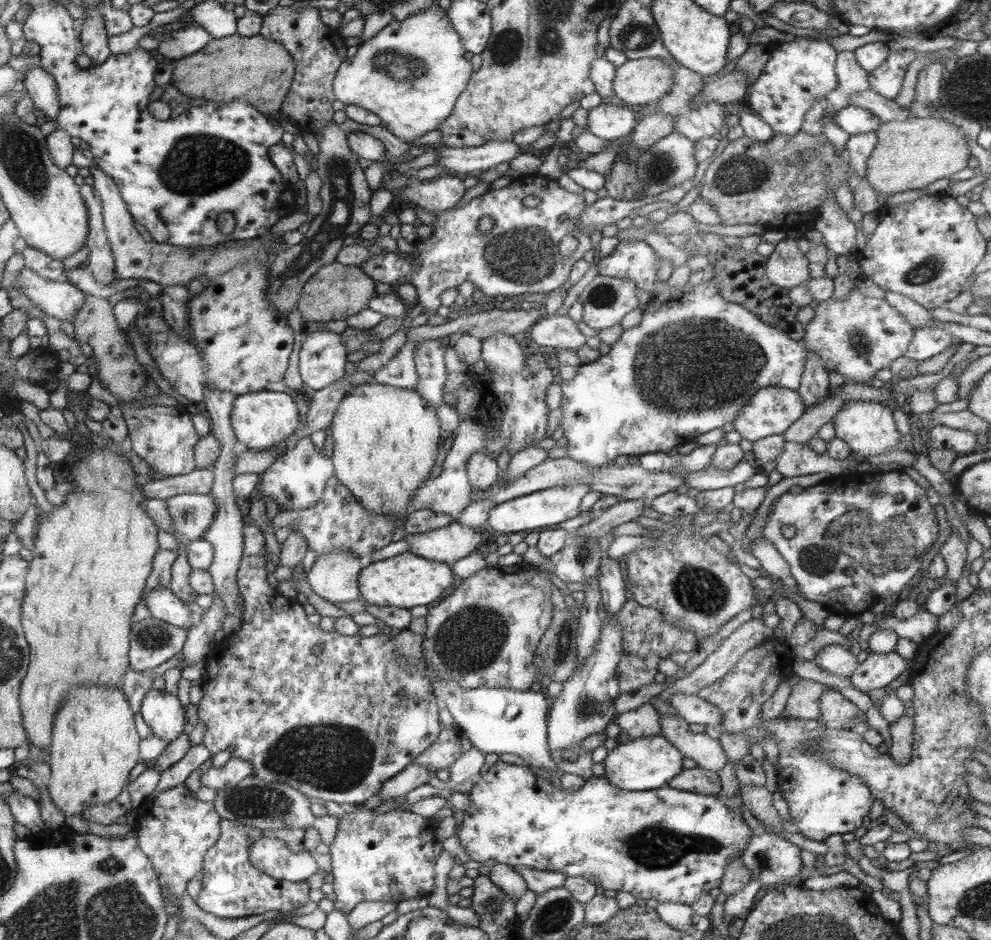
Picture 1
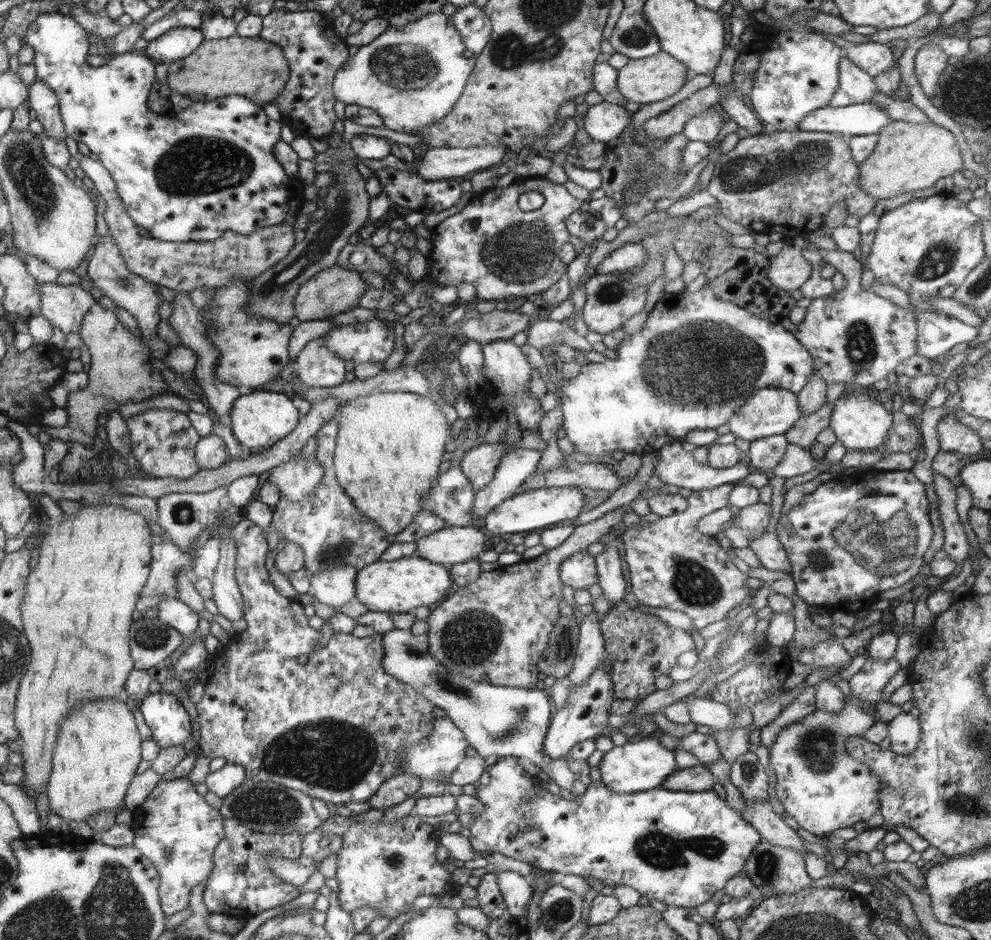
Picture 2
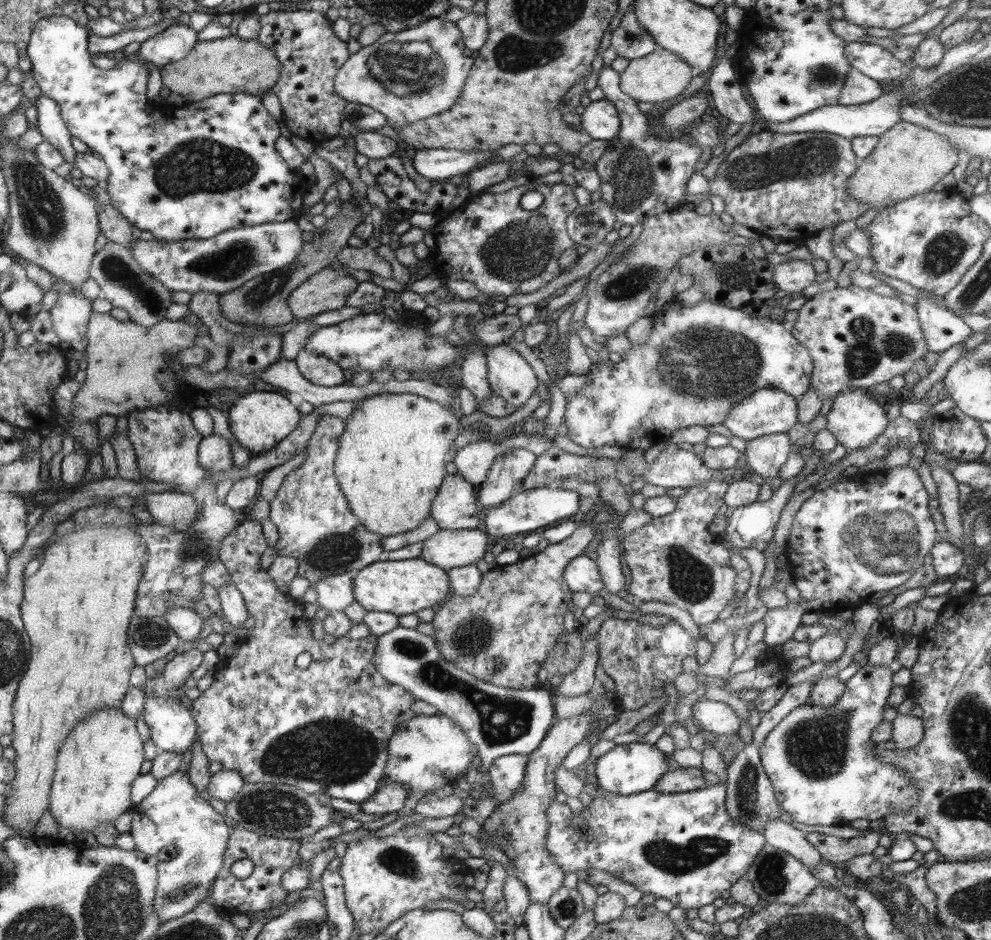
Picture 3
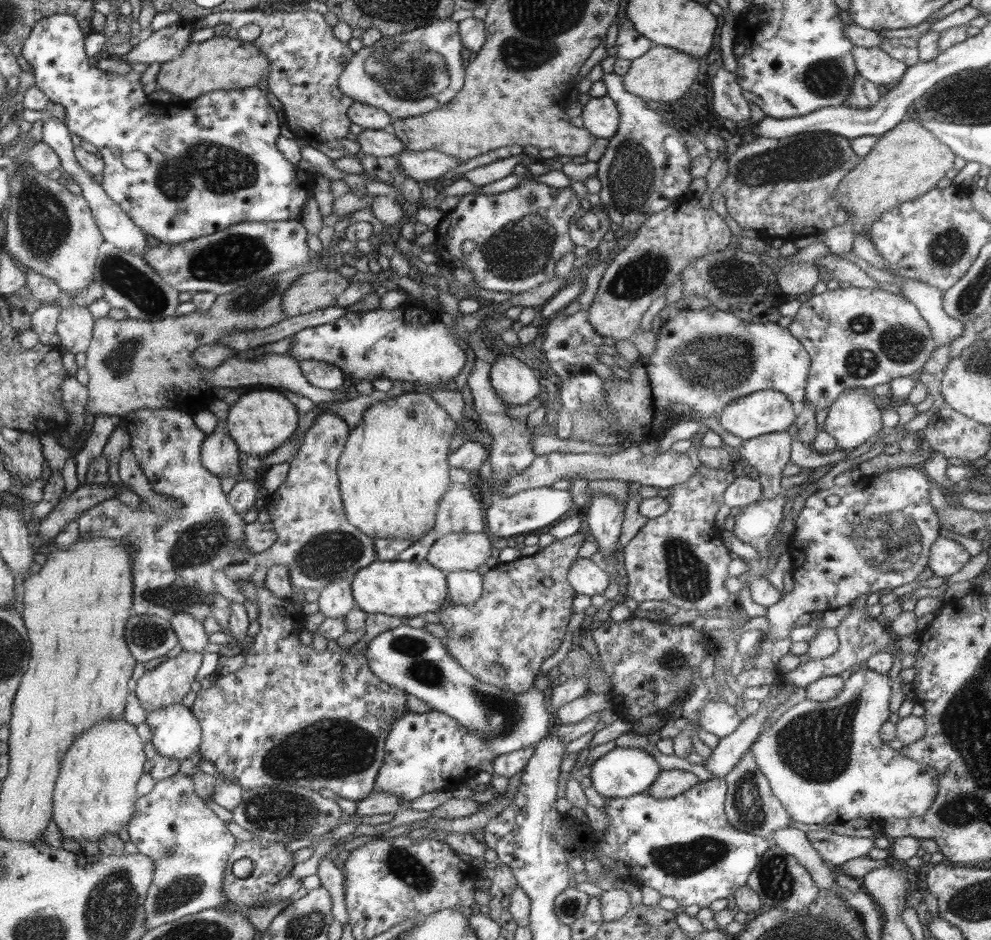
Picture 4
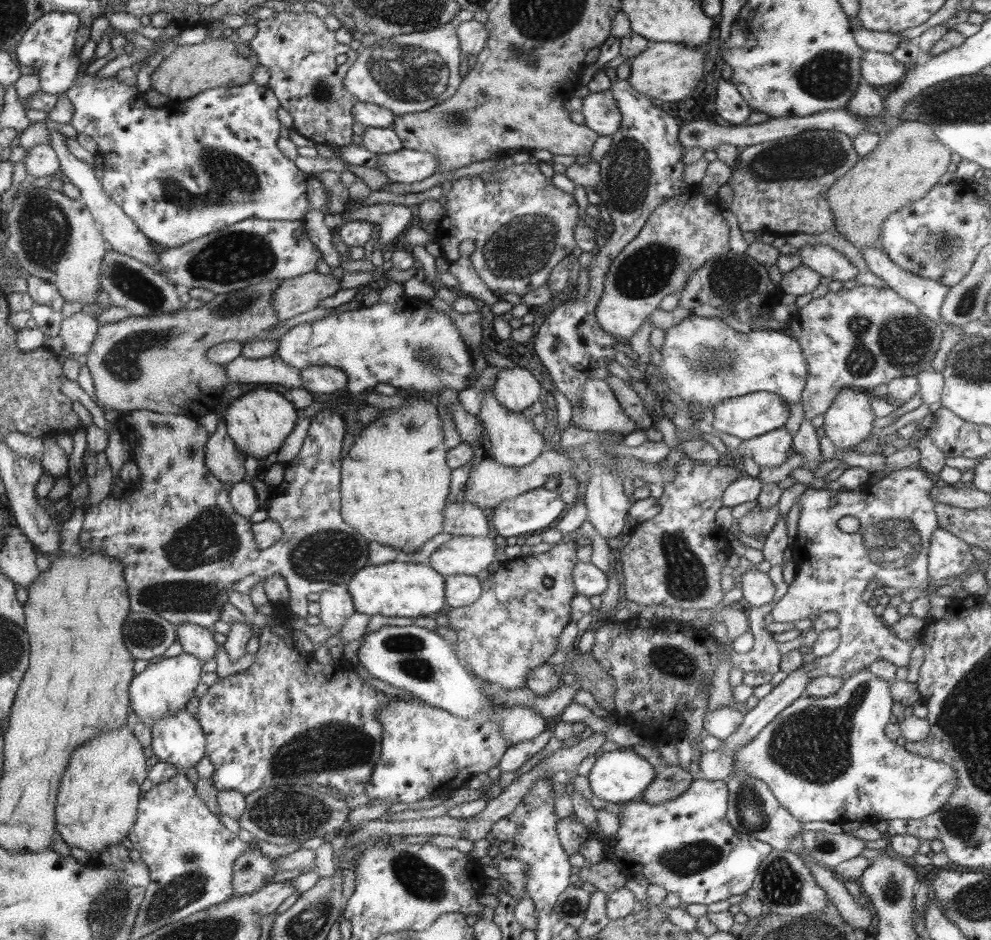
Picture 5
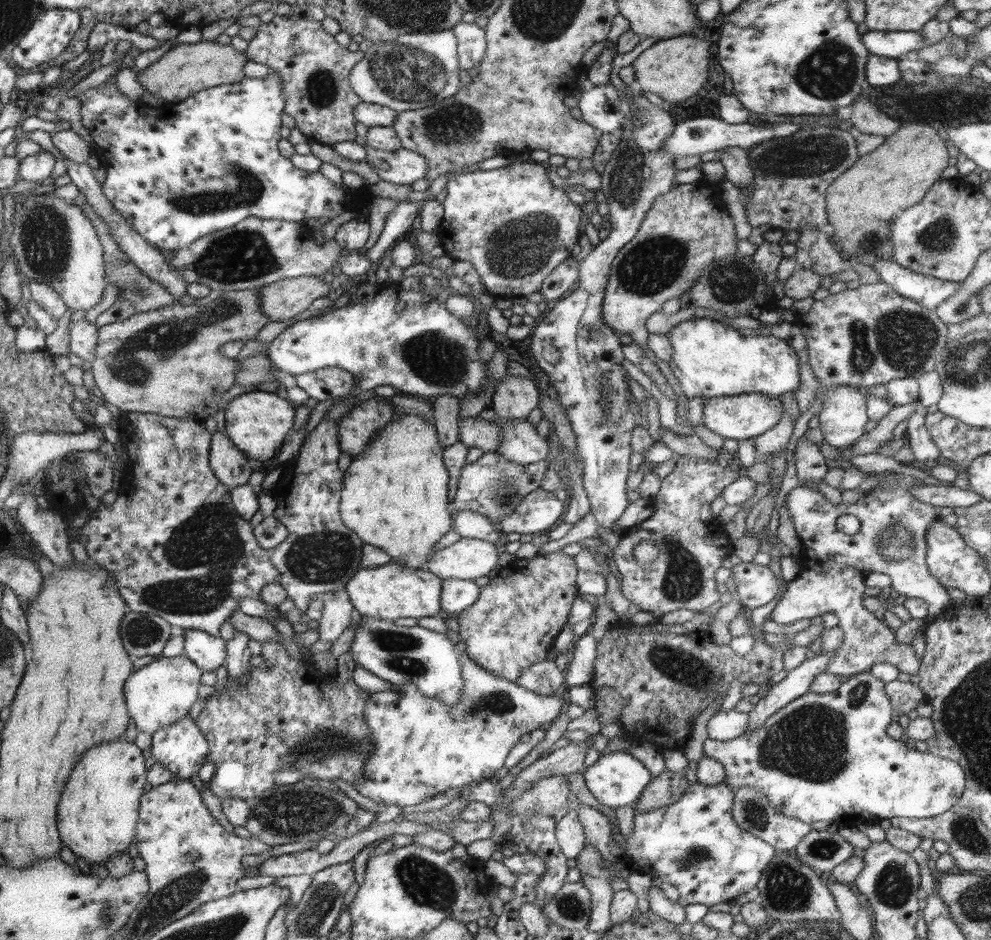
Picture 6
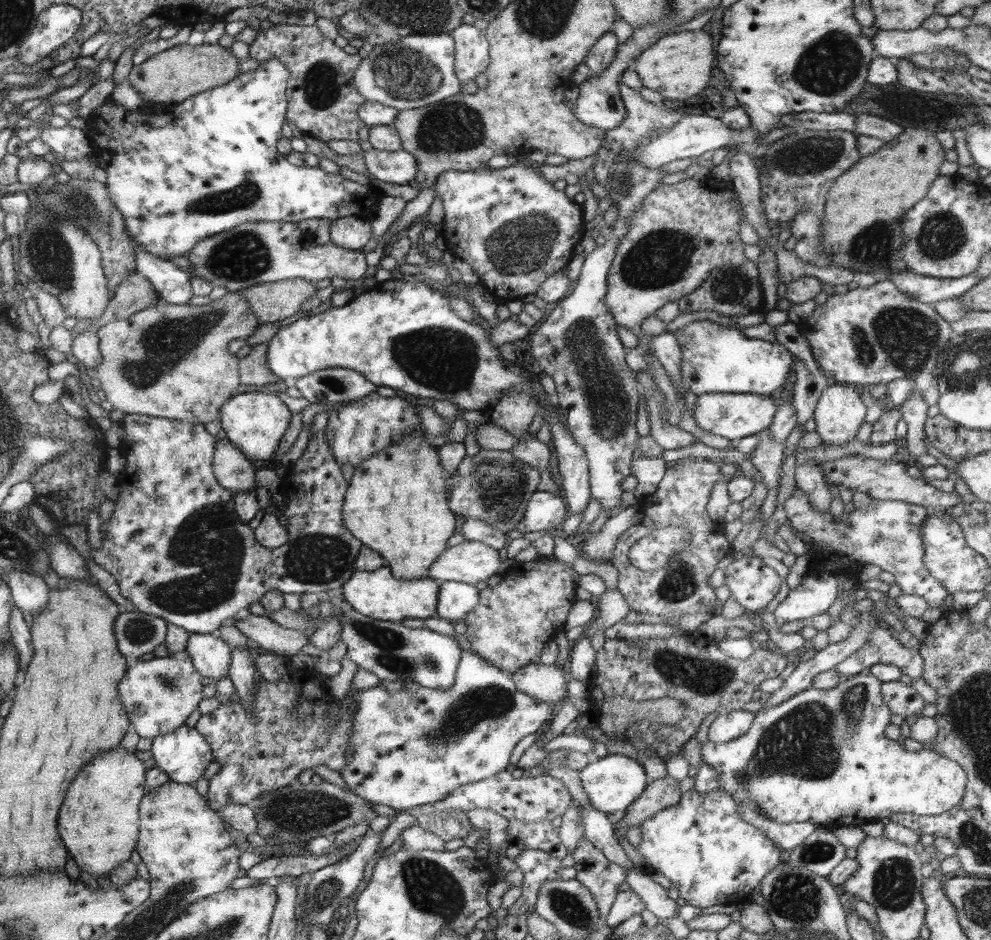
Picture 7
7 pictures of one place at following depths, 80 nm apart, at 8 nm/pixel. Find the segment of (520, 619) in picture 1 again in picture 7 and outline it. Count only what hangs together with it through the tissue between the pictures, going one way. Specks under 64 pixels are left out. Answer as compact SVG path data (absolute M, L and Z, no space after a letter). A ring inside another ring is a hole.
M554 556L536 558L534 561L516 561L501 575L501 581L493 587L479 591L478 606L471 610L464 620L468 626L465 636L472 643L473 654L480 655L486 662L494 663L499 669L514 674L523 666L538 663L540 654L559 631L564 630L569 610L577 601L575 590L578 586L573 577L576 572Z

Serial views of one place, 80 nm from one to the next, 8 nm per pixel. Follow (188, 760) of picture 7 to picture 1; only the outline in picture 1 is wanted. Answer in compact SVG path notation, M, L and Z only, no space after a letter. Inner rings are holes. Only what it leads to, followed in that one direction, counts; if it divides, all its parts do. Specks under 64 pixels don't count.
M151 688L143 698L139 713L143 716L146 724L150 725L153 730L153 736L157 736L168 743L176 741L178 737L184 732L184 724L187 724L184 718L184 710L180 710L180 702L176 696L168 694L163 690Z

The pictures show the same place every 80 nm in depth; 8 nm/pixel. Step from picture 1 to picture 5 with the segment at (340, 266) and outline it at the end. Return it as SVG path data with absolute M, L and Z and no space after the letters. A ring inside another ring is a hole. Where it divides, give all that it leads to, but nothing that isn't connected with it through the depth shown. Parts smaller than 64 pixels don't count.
M317 270L300 277L281 279L271 296L277 320L290 320L316 309L325 298L338 292L340 282L334 275L324 275Z

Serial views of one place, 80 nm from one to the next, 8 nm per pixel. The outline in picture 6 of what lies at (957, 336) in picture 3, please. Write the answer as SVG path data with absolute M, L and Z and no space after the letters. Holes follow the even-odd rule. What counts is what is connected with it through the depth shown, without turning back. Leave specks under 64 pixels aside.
M877 258L872 266L880 281L892 286L904 298L919 302L928 310L935 310L944 300L960 290L963 282L943 281L939 278L918 274L912 269L900 266L894 260Z

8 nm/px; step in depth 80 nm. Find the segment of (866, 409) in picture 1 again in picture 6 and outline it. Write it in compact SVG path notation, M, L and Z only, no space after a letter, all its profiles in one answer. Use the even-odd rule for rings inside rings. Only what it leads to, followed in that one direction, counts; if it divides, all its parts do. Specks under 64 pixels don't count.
M838 386L826 394L818 414L823 443L846 450L866 434L868 393L854 386Z

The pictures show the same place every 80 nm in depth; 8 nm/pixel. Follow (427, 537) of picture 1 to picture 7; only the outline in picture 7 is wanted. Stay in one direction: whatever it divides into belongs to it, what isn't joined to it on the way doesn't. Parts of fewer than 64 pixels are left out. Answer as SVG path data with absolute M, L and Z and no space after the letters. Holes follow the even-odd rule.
M465 540L462 544L448 546L444 553L434 562L429 570L432 579L440 581L464 582L466 584L478 584L482 580L488 580L500 570L499 551L484 542Z

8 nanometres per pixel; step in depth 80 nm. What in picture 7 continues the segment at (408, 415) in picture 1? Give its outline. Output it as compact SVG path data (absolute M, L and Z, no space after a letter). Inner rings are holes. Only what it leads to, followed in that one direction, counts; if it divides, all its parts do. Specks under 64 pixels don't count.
M421 426L406 433L400 443L394 443L368 461L355 467L354 475L346 491L344 516L346 527L366 546L376 550L384 558L397 578L424 578L434 562L449 546L449 538L456 532L458 520L446 504L448 471L440 464L438 448L432 447L432 438L426 436Z

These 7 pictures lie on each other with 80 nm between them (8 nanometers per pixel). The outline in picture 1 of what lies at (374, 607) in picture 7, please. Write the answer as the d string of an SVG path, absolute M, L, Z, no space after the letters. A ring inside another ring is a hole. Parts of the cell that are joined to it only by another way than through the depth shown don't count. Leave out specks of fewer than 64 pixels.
M403 552L363 567L358 577L358 586L361 598L368 604L410 609L414 606L430 607L432 602L444 596L444 592L454 584L454 580L456 578L449 563Z

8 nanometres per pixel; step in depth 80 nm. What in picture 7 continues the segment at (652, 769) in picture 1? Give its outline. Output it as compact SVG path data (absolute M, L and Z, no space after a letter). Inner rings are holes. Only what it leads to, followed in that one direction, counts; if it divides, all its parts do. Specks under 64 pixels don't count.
M610 754L588 763L579 770L584 792L588 795L589 804L604 814L612 814L618 810L626 810L649 785L650 778L636 760L622 754Z

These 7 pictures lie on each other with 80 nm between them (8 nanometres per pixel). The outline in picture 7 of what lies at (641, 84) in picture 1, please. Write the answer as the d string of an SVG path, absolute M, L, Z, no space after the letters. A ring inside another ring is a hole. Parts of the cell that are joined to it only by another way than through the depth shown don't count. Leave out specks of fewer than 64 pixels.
M704 30L671 33L660 38L634 60L634 70L642 79L643 86L660 92L667 103L680 104L678 100L692 98L702 92L710 82L710 70L716 64L714 40Z

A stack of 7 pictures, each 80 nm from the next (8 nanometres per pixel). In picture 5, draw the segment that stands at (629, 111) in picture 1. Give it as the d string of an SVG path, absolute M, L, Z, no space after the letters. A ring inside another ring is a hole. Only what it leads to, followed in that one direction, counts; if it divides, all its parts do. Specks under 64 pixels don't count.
M610 89L590 93L581 109L585 125L602 136L611 136L621 127L621 112Z

